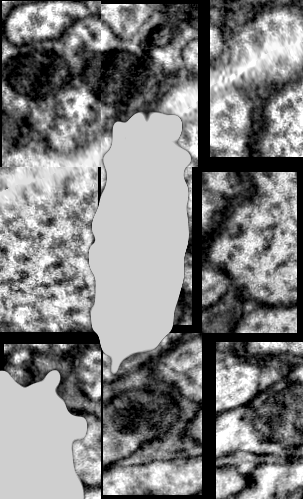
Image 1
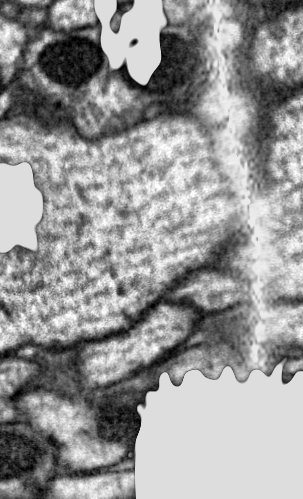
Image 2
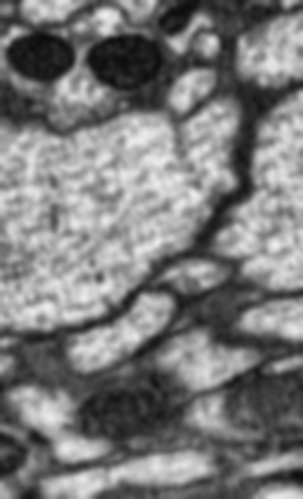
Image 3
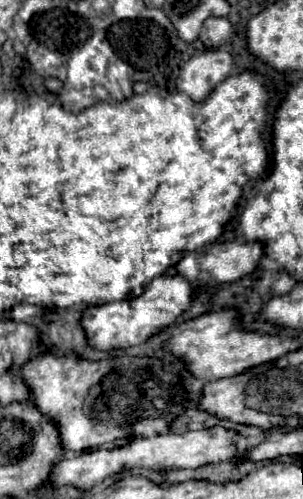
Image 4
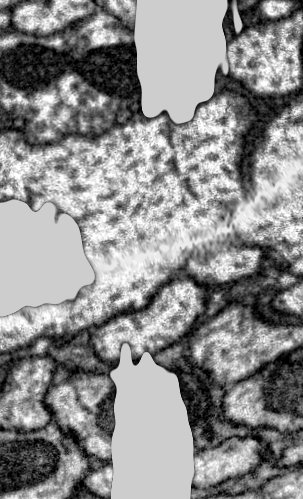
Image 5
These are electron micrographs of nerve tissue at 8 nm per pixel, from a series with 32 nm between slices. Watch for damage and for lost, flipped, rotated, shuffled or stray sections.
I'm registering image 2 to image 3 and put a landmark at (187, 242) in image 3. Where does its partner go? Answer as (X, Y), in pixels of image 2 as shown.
(212, 255)

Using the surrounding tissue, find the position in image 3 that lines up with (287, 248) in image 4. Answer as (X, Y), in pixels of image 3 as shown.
(261, 265)

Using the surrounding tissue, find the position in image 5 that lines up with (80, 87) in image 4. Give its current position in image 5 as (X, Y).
(48, 124)

